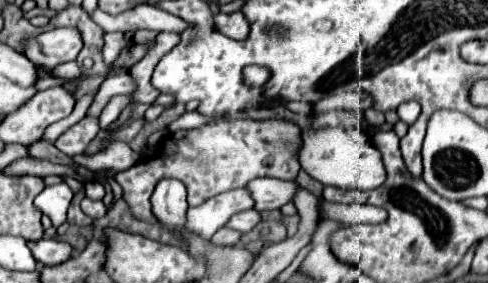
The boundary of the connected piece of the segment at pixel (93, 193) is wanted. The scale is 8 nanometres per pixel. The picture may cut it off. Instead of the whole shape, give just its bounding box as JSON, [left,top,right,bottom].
[85,182,105,200]

